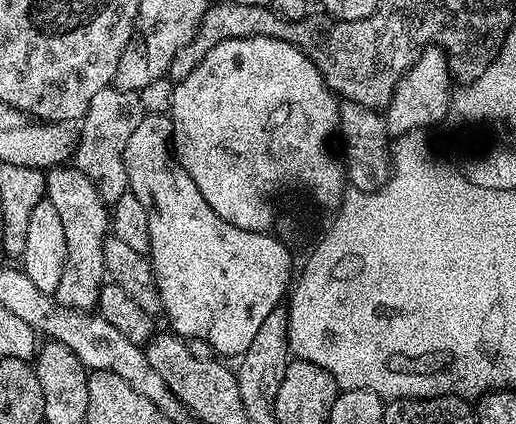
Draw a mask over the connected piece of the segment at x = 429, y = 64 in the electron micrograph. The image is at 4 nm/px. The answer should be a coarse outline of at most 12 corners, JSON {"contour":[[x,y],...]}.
{"contour":[[423,48],[388,102],[389,136],[443,124],[447,54]]}

